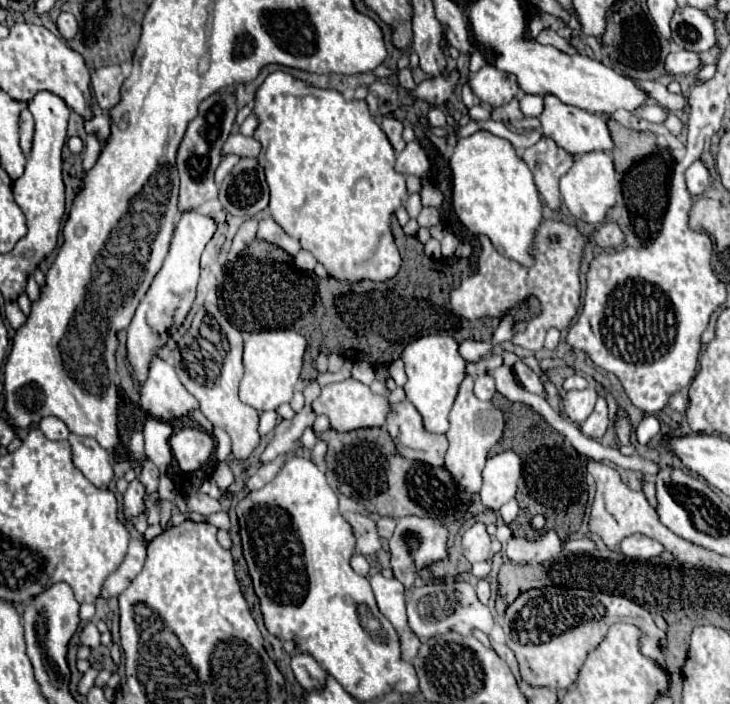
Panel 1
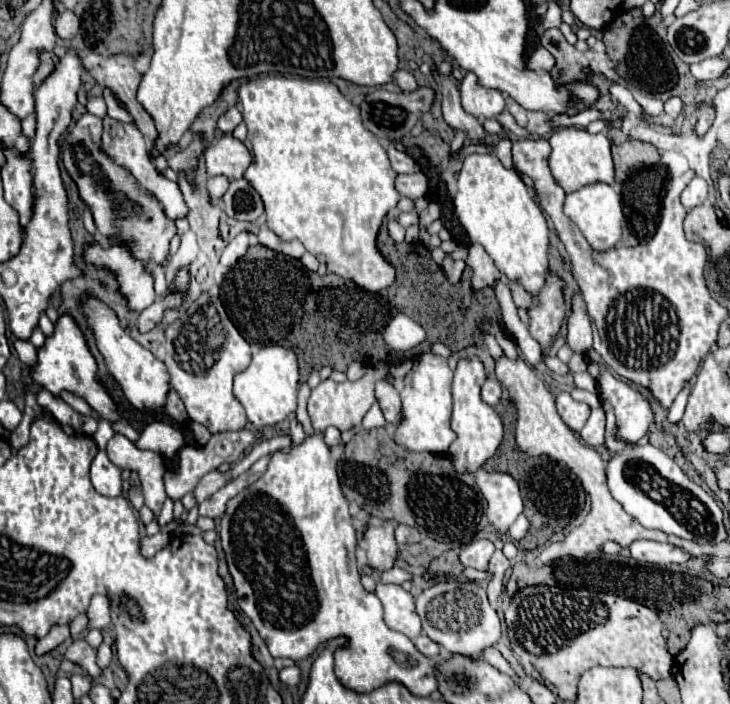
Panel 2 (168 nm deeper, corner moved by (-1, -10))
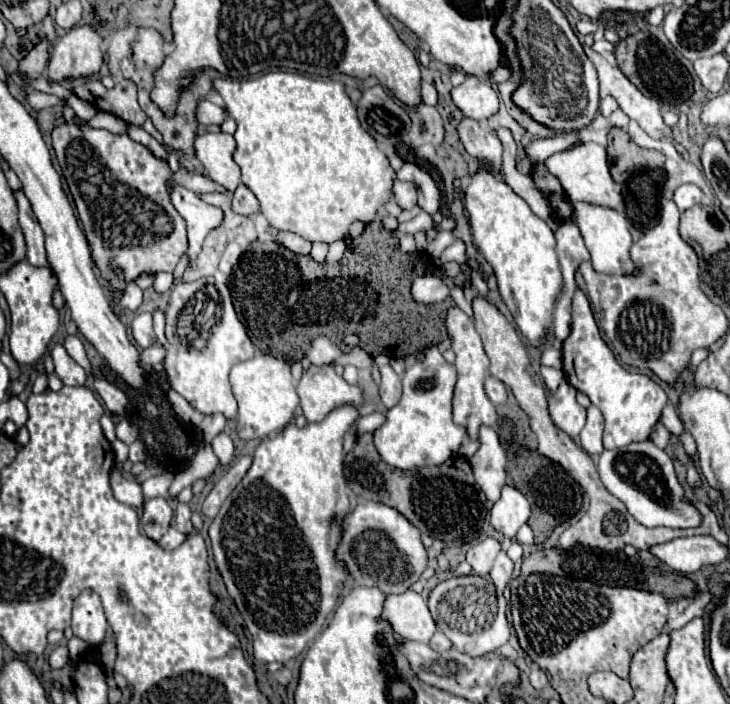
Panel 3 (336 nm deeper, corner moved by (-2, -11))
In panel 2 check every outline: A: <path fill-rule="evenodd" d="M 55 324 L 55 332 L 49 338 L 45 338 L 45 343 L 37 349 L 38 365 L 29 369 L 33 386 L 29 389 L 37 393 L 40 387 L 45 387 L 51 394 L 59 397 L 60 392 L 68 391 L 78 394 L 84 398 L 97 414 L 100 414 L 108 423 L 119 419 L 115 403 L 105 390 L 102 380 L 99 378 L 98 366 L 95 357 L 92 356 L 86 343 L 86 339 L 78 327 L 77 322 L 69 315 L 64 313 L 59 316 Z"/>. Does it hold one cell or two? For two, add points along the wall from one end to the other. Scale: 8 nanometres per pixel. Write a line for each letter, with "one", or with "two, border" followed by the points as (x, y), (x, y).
A: one

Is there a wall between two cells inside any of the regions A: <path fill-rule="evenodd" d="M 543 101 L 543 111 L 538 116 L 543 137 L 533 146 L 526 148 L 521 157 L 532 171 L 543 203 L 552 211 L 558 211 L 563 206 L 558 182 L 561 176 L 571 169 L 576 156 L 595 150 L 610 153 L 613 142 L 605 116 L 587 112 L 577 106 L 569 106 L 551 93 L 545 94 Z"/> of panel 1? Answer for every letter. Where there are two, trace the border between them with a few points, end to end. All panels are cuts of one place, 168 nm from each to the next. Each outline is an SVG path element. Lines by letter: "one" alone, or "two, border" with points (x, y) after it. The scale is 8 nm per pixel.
A: two, border (543, 135), (551, 138), (575, 157)

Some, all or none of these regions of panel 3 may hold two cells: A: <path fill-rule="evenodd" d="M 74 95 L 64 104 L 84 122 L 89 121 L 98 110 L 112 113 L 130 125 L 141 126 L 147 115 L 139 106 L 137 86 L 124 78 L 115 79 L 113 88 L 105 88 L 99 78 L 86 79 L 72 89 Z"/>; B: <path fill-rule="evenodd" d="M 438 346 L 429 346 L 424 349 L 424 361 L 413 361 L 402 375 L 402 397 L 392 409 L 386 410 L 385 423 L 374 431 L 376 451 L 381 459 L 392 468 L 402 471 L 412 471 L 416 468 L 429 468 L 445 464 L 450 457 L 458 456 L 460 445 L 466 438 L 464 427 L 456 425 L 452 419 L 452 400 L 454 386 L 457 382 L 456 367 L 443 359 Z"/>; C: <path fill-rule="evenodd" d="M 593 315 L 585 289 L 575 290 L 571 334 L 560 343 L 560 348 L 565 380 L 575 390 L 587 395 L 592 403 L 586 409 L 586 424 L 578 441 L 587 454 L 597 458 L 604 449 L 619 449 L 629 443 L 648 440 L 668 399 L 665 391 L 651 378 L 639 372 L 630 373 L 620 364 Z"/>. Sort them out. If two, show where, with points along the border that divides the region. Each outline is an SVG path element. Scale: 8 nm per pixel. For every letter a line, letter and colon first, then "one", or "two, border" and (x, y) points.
A: two, border (74, 94), (83, 100), (87, 100), (98, 109)
B: one
C: two, border (591, 404), (602, 414), (603, 432), (601, 440), (604, 448)

